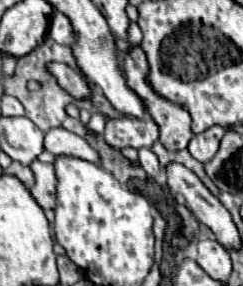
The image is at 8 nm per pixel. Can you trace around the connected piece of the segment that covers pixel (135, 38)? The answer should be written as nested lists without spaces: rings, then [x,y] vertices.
[[[130,22],[130,27],[128,29],[128,37],[124,40],[116,39],[116,49],[118,51],[123,51],[127,48],[140,45],[143,39],[143,33],[139,28],[137,22]]]

